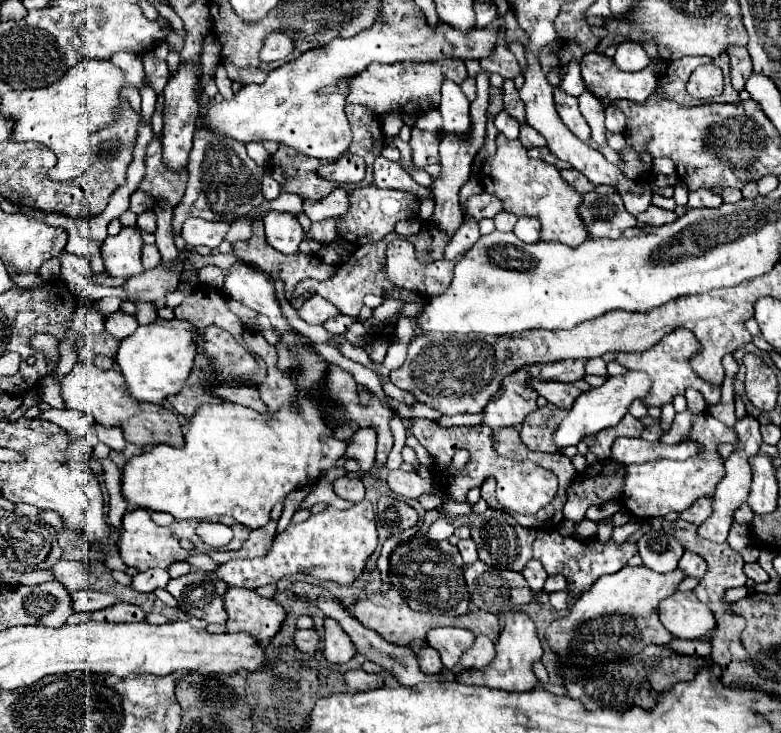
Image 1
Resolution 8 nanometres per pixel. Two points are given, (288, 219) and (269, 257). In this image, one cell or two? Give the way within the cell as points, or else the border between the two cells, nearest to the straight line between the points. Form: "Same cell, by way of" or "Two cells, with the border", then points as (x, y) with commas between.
Two cells, with the border (262, 218), (266, 239), (270, 247), (286, 255), (300, 253)

